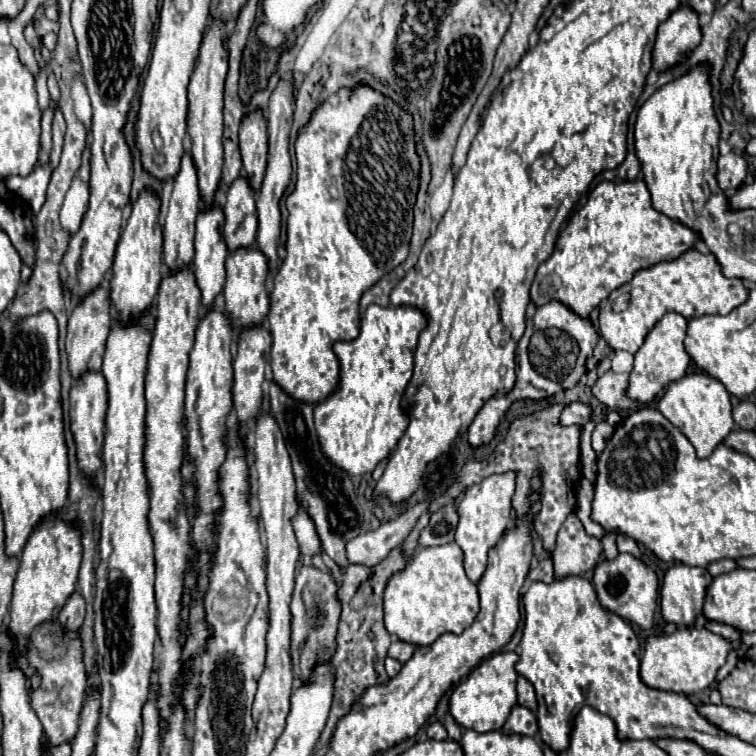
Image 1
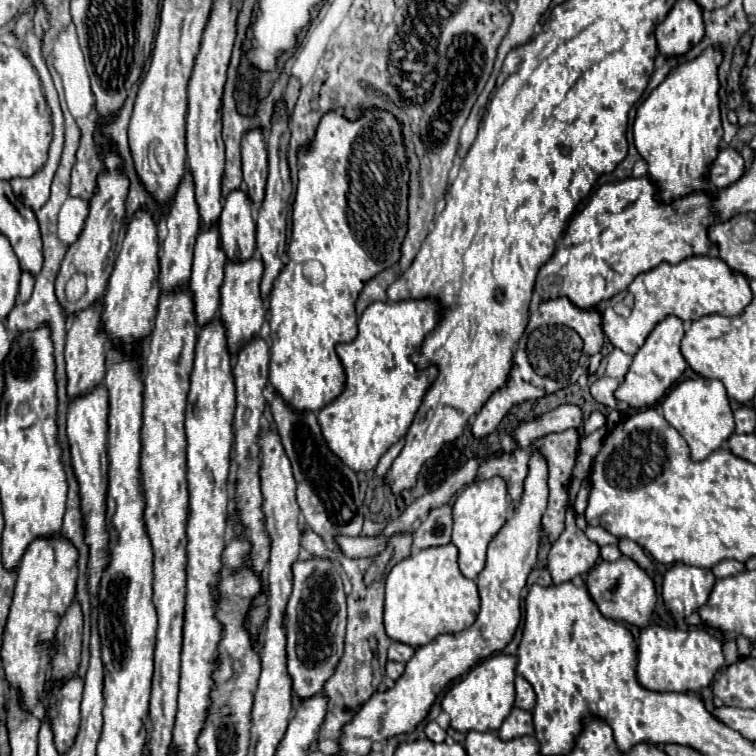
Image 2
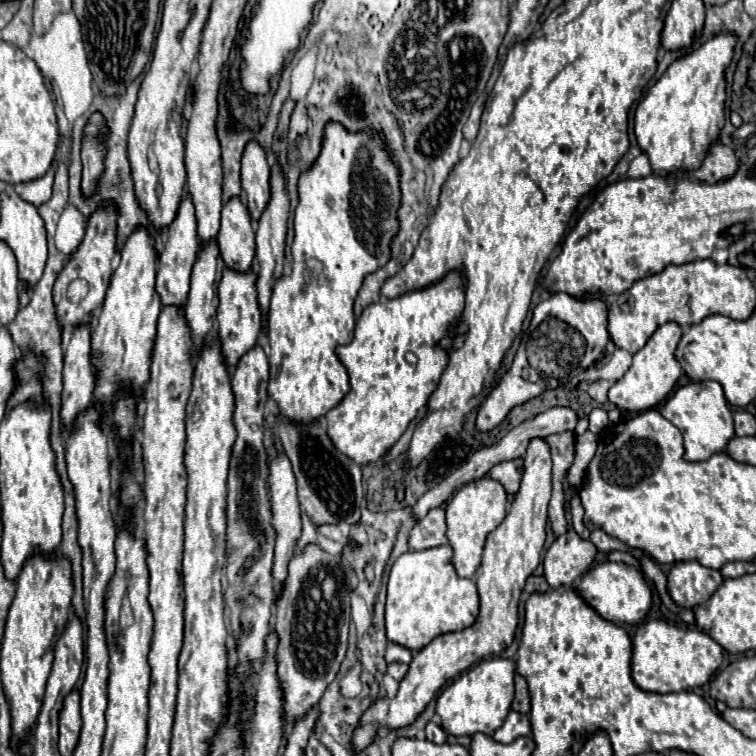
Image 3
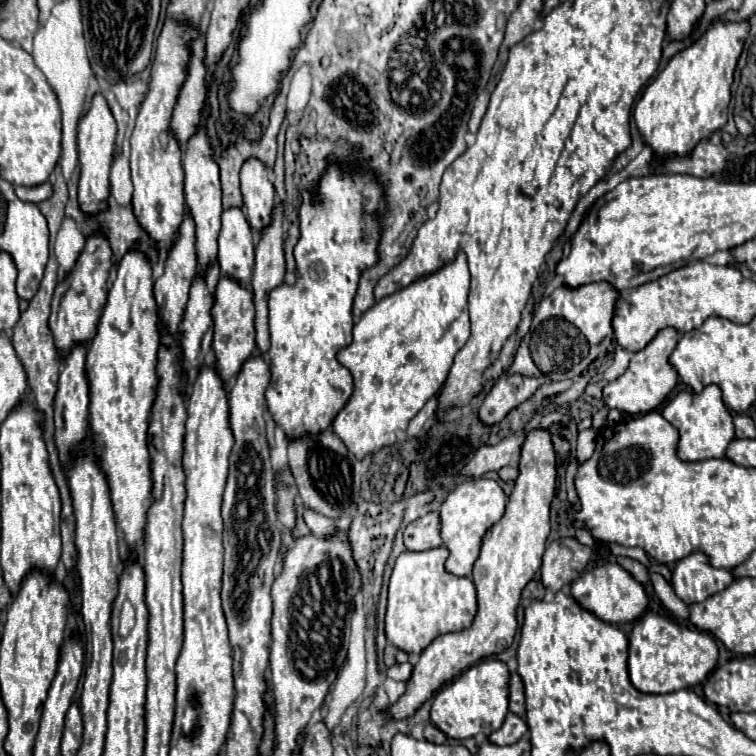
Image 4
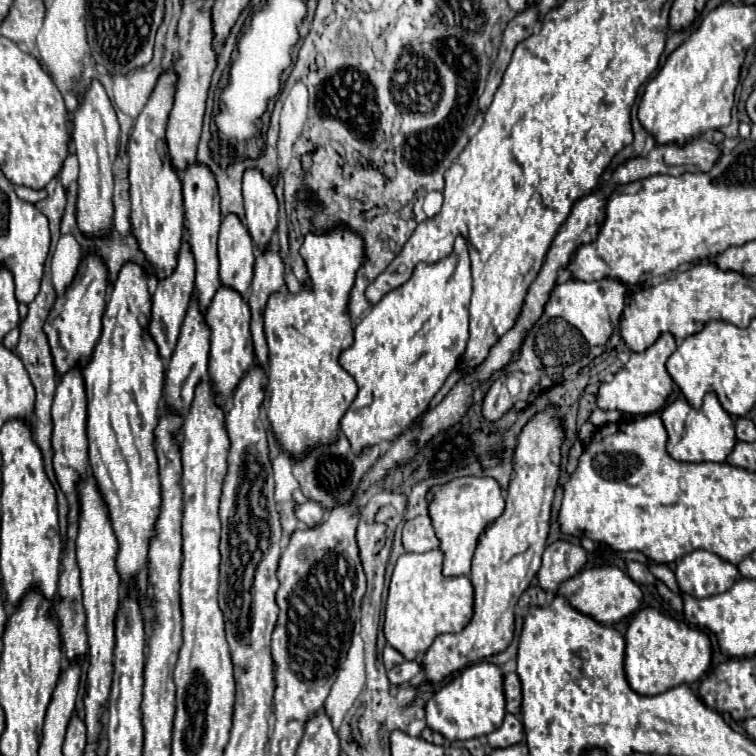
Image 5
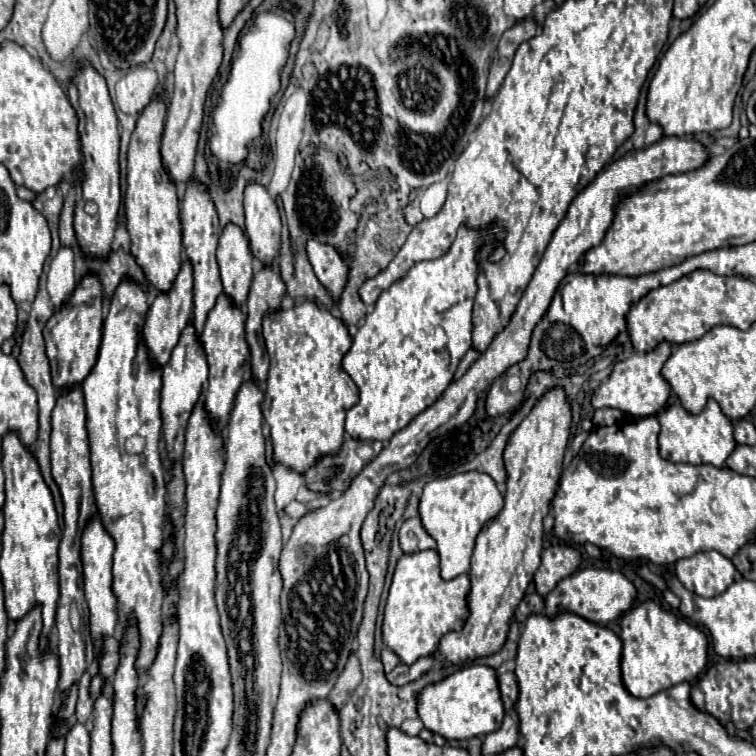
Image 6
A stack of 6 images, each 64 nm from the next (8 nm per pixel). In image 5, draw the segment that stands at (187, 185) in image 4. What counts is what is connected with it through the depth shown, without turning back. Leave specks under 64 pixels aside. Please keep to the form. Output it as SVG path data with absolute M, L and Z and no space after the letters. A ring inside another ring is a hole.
M192 164L184 174L182 174L182 194L184 194L184 218L186 218L186 240L192 248L194 260L196 260L196 300L198 308L204 314L212 302L212 296L218 292L220 276L218 276L218 254L216 254L216 242L218 242L218 230L222 224L220 216L220 198L218 198L218 188L216 180L210 172L208 166Z

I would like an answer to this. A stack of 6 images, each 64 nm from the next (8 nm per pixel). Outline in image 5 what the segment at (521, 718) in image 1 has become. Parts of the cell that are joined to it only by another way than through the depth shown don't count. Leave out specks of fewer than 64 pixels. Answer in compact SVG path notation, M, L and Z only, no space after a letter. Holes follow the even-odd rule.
M506 714L502 726L486 736L490 748L508 748L512 744L518 744L522 738L524 738L522 722L512 714Z

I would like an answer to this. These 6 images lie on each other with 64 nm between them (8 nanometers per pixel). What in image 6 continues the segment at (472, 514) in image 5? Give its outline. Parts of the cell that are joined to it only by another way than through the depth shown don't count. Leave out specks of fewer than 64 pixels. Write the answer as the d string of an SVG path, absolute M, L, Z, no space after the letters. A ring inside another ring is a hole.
M464 472L448 478L436 478L422 490L418 512L424 530L436 540L440 554L440 576L452 580L470 570L470 556L480 528L502 510L502 494L494 480L484 472Z

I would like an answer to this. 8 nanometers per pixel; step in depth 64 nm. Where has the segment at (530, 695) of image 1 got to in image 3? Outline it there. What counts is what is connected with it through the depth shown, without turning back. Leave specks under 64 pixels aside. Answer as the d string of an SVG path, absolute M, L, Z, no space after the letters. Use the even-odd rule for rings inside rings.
M520 674L514 676L514 700L512 700L512 710L520 712L520 714L528 714L528 712L530 712L528 686L526 686L526 680L524 680Z

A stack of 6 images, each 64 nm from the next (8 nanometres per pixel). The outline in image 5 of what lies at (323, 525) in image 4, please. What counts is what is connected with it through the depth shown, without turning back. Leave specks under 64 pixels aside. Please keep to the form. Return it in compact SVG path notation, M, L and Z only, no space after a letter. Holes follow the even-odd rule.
M304 502L304 504L298 504L294 508L294 514L300 522L304 522L306 526L316 526L322 516L324 516L324 510L316 504L316 502Z

